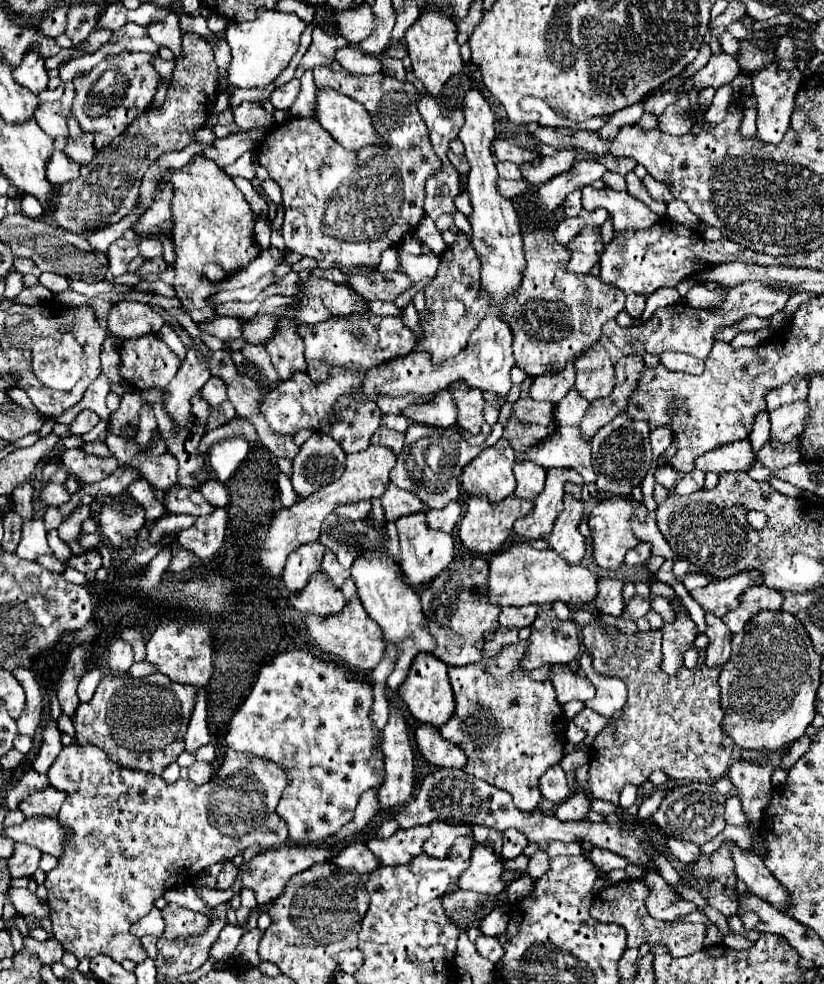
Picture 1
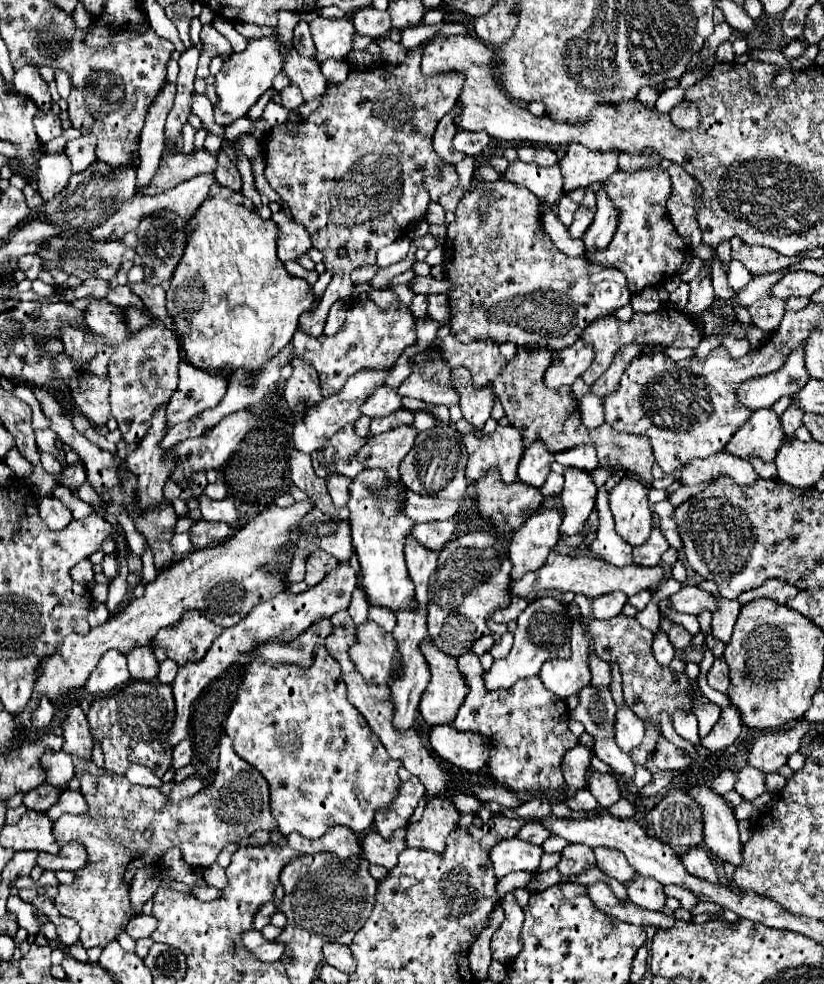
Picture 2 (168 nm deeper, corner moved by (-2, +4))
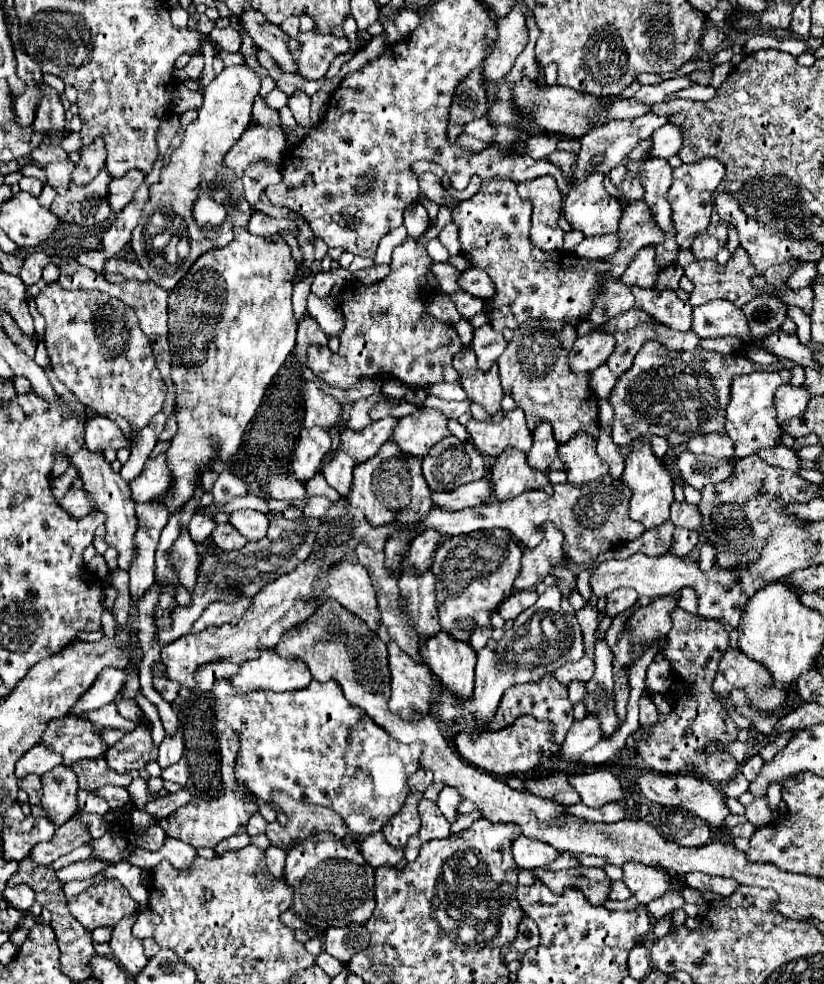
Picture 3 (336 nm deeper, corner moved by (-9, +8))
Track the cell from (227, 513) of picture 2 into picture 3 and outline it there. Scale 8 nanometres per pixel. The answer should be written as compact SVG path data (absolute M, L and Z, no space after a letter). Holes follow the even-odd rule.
M236 510L230 514L230 524L240 530L240 534L248 540L256 540L266 536L268 516L258 510Z

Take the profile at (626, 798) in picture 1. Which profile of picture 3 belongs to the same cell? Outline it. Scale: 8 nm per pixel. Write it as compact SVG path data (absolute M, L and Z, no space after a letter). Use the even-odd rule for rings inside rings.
M606 640L596 642L596 670L594 676L586 682L586 696L584 706L588 714L598 716L602 724L604 738L610 738L620 720L616 716L616 702L614 702L614 666L612 666L612 652L606 646Z

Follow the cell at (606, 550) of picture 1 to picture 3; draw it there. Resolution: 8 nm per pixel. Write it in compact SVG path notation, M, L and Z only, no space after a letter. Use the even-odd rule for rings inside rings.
M636 444L632 454L626 458L626 468L622 474L622 484L632 492L630 498L630 520L642 522L646 526L646 530L652 530L660 524L664 524L670 518L670 502L674 500L672 494L672 476L670 472L664 468L662 460L656 458L650 450L650 446L640 446Z

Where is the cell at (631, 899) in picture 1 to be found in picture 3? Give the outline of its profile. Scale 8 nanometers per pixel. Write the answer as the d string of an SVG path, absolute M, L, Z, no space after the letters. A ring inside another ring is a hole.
M612 880L610 882L610 894L608 894L608 900L628 900L632 894L630 890L626 888L626 884L622 880Z

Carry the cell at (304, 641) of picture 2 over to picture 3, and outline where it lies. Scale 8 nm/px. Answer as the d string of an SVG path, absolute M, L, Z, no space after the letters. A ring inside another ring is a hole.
M262 650L262 654L256 660L244 662L242 670L236 676L232 676L230 682L242 692L286 692L306 688L312 682L312 674L302 658L286 658L274 650Z

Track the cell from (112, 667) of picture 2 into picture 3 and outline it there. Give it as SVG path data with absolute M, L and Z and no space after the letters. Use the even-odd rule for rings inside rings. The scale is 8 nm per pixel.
M122 668L102 670L102 674L98 674L94 686L90 686L90 690L86 694L82 694L82 698L78 698L78 702L70 708L70 712L82 714L86 710L102 708L102 706L114 702L114 698L126 684L126 678L128 678L128 674Z

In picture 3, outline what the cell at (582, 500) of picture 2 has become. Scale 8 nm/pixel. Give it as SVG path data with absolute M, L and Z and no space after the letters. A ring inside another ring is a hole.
M578 434L578 438L560 444L558 458L564 462L568 482L572 482L574 486L598 482L608 474L608 468L596 454L596 440L586 438L586 434Z

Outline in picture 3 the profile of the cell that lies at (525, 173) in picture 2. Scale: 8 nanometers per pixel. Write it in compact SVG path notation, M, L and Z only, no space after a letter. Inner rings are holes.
M540 176L518 184L518 194L532 200L532 228L530 236L540 250L562 250L564 230L558 226L562 214L562 194L552 176Z

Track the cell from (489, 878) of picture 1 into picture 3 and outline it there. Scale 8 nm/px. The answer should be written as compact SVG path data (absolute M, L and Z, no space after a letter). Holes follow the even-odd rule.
M518 836L512 842L512 854L514 854L514 860L520 868L530 870L530 868L540 868L540 866L550 864L558 856L558 850L554 850L546 842L538 842L538 840L530 840L526 836Z

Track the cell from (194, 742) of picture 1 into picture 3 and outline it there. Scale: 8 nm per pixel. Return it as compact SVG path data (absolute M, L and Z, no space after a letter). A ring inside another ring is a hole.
M182 758L180 762L176 762L176 764L168 766L166 770L162 770L162 778L186 786L186 780L188 780L188 764L186 764L186 760Z

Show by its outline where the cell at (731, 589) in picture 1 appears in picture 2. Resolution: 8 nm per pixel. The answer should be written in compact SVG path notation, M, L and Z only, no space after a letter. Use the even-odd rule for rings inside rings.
M683 586L675 596L669 598L669 602L671 602L671 610L693 614L693 616L697 616L701 610L713 612L717 608L715 598L699 590L697 586Z

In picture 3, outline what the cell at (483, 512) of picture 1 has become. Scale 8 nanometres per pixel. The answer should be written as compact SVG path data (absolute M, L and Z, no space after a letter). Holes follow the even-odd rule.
M506 448L494 462L490 470L492 492L496 500L510 500L528 490L544 490L552 492L552 484L548 482L546 472L534 470L526 462L526 454Z

